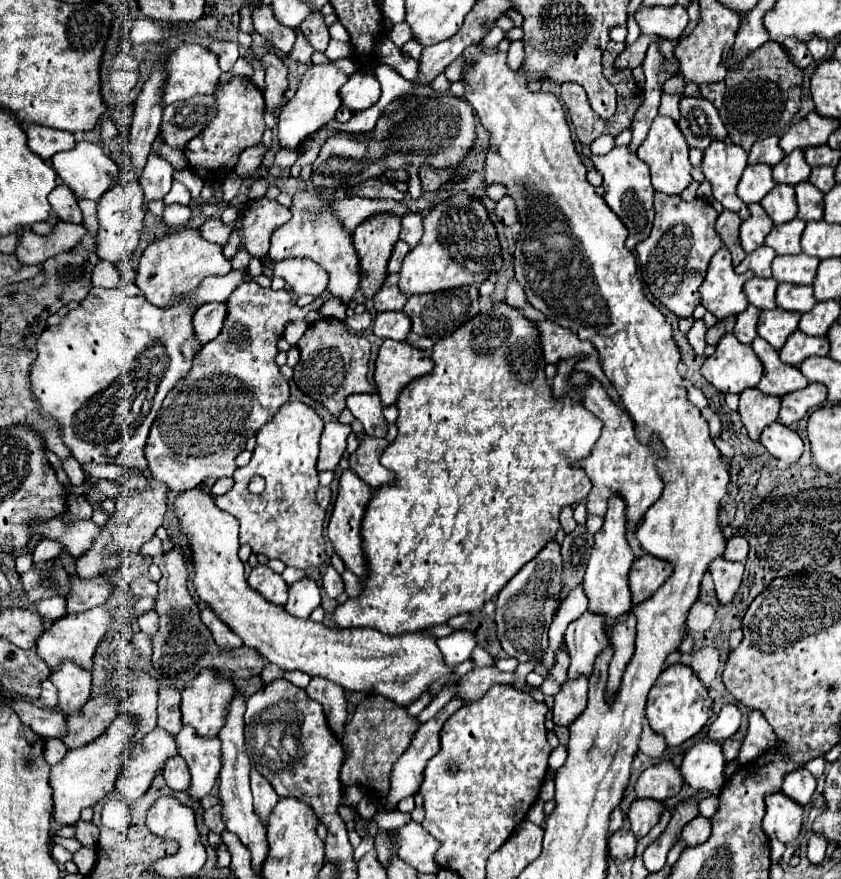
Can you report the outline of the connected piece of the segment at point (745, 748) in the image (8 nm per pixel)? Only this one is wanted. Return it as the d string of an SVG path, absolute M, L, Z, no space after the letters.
M752 711L748 733L742 741L742 749L738 755L738 763L750 763L756 757L768 753L770 749L776 749L776 745L778 745L778 737L774 735L772 727L758 711Z

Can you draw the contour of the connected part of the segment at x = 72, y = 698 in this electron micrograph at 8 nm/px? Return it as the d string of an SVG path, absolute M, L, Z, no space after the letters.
M64 663L50 675L50 681L58 689L58 709L64 715L80 715L90 699L90 671L74 667L74 663Z

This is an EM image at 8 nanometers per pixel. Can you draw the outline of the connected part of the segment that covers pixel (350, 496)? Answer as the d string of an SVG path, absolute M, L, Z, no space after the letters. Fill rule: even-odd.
M346 469L340 475L340 487L338 487L338 495L336 495L336 501L334 501L332 517L330 517L330 523L328 523L328 537L330 537L332 545L334 545L334 551L344 561L346 569L350 569L360 579L366 579L366 573L368 573L366 555L362 551L360 527L362 527L362 517L366 513L366 505L370 503L370 499L372 499L372 489L368 489L366 483L362 483L352 469Z

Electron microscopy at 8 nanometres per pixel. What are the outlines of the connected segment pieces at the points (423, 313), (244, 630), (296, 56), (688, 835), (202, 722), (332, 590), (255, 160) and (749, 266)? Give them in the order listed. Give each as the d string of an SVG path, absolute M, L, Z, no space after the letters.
M460 287L458 291L440 291L438 295L414 295L402 309L412 321L412 333L442 339L452 335L462 323L478 315L478 287Z
M198 485L186 493L180 493L174 501L174 513L180 521L182 535L188 537L188 547L192 551L194 561L194 589L198 597L242 639L246 647L256 649L262 653L270 663L288 669L288 671L304 671L312 677L324 677L346 691L362 691L362 693L380 693L388 699L394 699L398 705L406 707L414 701L414 697L422 695L432 681L436 681L442 675L448 675L450 669L444 665L442 653L436 645L436 639L428 633L406 633L406 635L384 635L376 629L336 629L326 627L324 623L314 623L312 619L290 619L282 607L274 607L272 603L266 603L262 595L256 595L254 589L244 579L244 565L238 559L238 521L216 507L214 495L204 489L204 485Z
M294 27L294 31L296 31L296 43L298 43L298 51L292 51L290 53L290 57L294 59L294 61L300 61L300 63L306 63L306 65L310 65L310 55L314 53L314 49L312 49L312 45L310 43L306 43L306 37L300 37L302 35L302 31L300 31L300 27Z
M698 817L698 819L692 819L690 823L684 825L682 829L682 839L686 841L686 845L694 847L694 845L700 845L704 841L708 841L710 837L710 819L708 817Z
M202 671L196 679L192 679L186 689L182 689L182 723L194 727L196 735L214 737L218 735L218 727L222 727L222 719L226 716L226 705L235 693L232 681L220 681L214 671Z
M332 565L326 569L322 581L324 581L322 589L326 591L328 597L338 597L340 593L344 593L344 581L342 581L342 575L340 575Z
M254 146L245 149L239 157L235 172L242 178L254 176L266 153L264 146Z
M762 245L762 247L758 247L754 253L746 255L746 259L736 267L736 271L738 271L738 273L754 271L758 277L772 277L770 265L772 265L772 259L774 259L774 257L776 257L776 253L774 253L770 247Z

